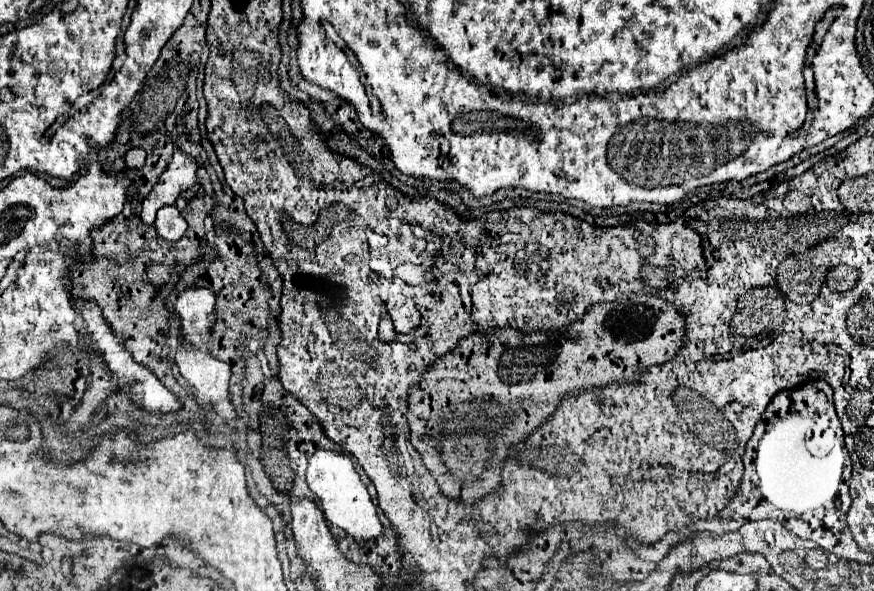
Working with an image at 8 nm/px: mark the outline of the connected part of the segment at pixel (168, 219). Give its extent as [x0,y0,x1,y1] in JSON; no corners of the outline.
[155,206,187,240]

